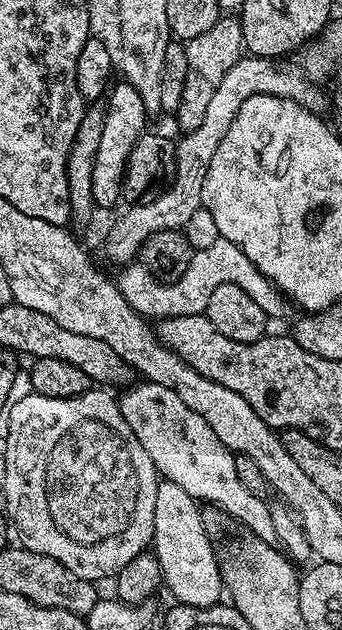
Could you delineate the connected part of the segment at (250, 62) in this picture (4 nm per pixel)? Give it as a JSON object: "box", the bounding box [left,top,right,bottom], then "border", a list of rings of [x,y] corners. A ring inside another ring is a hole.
{"box":[107,56,322,264],"border":[[[244,56],[225,72],[225,80],[213,92],[209,108],[205,112],[205,120],[201,120],[198,128],[186,131],[183,139],[177,142],[177,165],[169,185],[152,202],[132,205],[115,222],[115,227],[108,232],[107,258],[118,264],[131,264],[140,257],[144,244],[157,233],[166,230],[183,230],[189,223],[189,216],[203,205],[201,188],[205,184],[205,172],[209,168],[209,160],[213,160],[213,152],[217,152],[217,144],[225,140],[225,132],[229,132],[229,124],[233,124],[233,116],[249,100],[249,96],[268,94],[278,98],[291,98],[297,104],[312,112],[322,111],[322,89],[316,88],[298,69],[290,70],[287,66],[279,66],[278,61],[269,58]]]}

